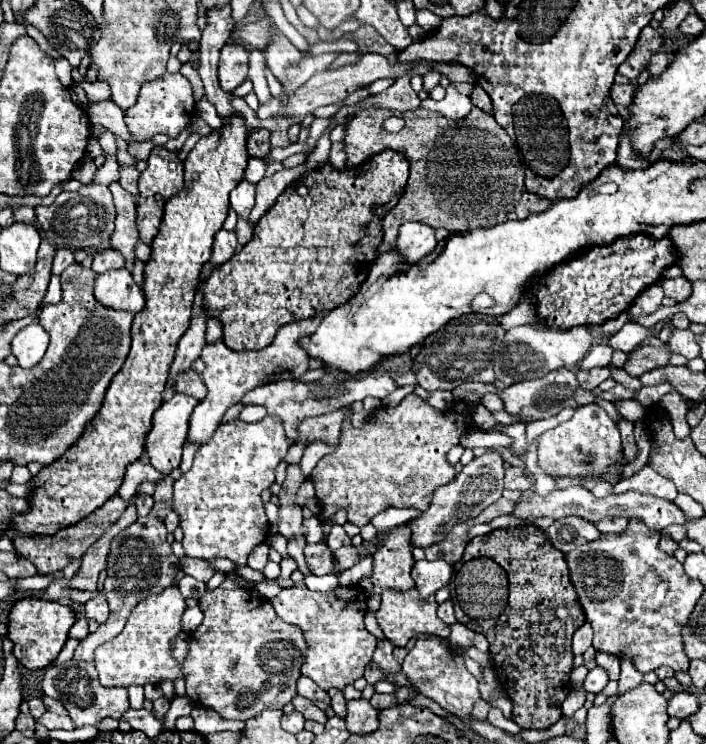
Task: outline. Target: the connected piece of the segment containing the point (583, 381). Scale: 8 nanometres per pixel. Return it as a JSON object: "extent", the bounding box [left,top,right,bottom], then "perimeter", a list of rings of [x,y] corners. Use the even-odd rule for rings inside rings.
{"extent":[576,368,610,392],"perimeter":[[[592,368],[592,370],[580,370],[576,374],[578,378],[578,386],[592,392],[594,388],[598,388],[606,378],[610,376],[610,370],[608,368]]]}

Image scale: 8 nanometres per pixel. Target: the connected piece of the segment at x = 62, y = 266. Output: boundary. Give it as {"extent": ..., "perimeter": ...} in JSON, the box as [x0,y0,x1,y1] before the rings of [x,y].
{"extent":[52,248,74,274],"perimeter":[[[60,248],[54,256],[54,266],[52,266],[52,274],[62,274],[62,270],[66,270],[70,264],[74,264],[74,250],[68,248]]]}

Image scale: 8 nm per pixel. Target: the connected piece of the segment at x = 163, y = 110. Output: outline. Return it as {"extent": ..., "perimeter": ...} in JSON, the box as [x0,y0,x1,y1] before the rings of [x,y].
{"extent":[124,72,194,142],"perimeter":[[[166,72],[162,78],[146,82],[140,90],[140,98],[138,98],[136,106],[128,108],[124,114],[126,114],[128,130],[132,130],[132,134],[136,134],[138,142],[146,142],[154,134],[166,134],[170,138],[176,138],[184,128],[188,128],[192,114],[194,114],[192,86],[180,72],[176,72],[176,74]]]}

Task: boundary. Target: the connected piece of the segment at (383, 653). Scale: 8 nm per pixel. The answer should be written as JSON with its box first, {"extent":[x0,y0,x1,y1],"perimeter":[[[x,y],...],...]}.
{"extent":[372,638,410,686],"perimeter":[[[382,638],[382,640],[376,642],[376,650],[374,650],[372,660],[374,660],[384,672],[388,672],[398,686],[410,686],[408,678],[400,672],[400,662],[404,660],[406,654],[408,654],[408,648],[398,648],[398,646],[394,646],[390,640]]]}

